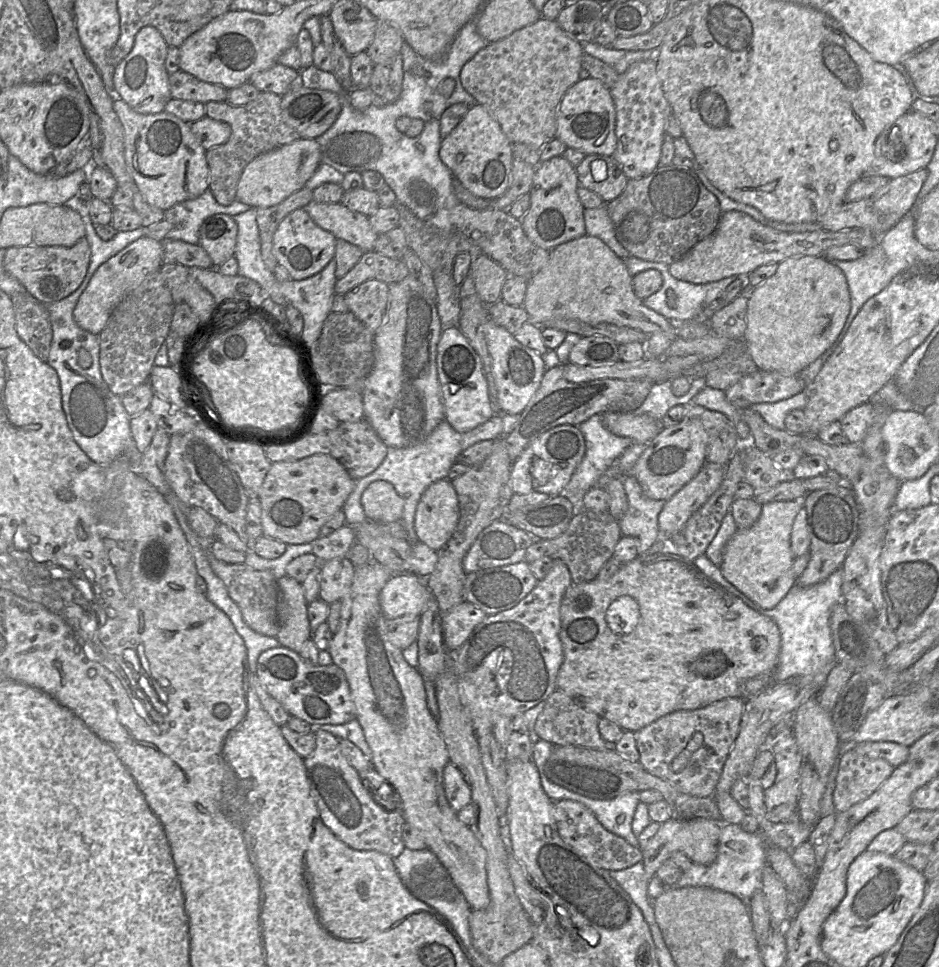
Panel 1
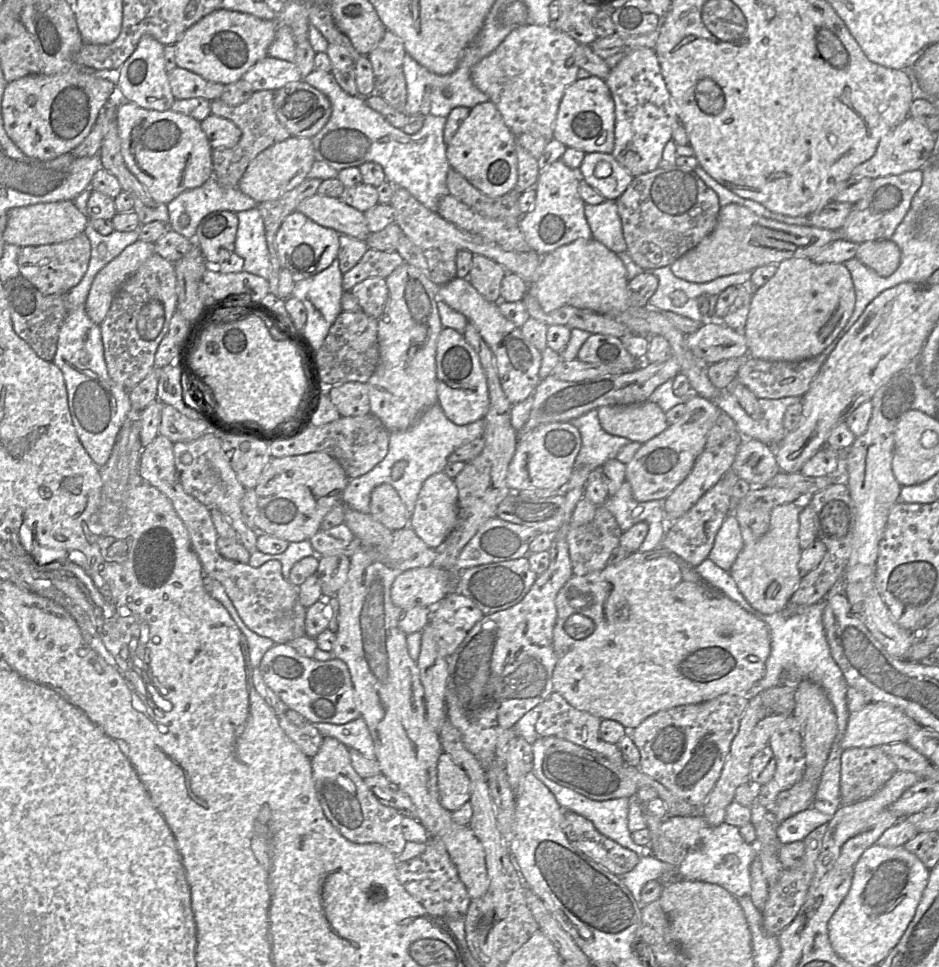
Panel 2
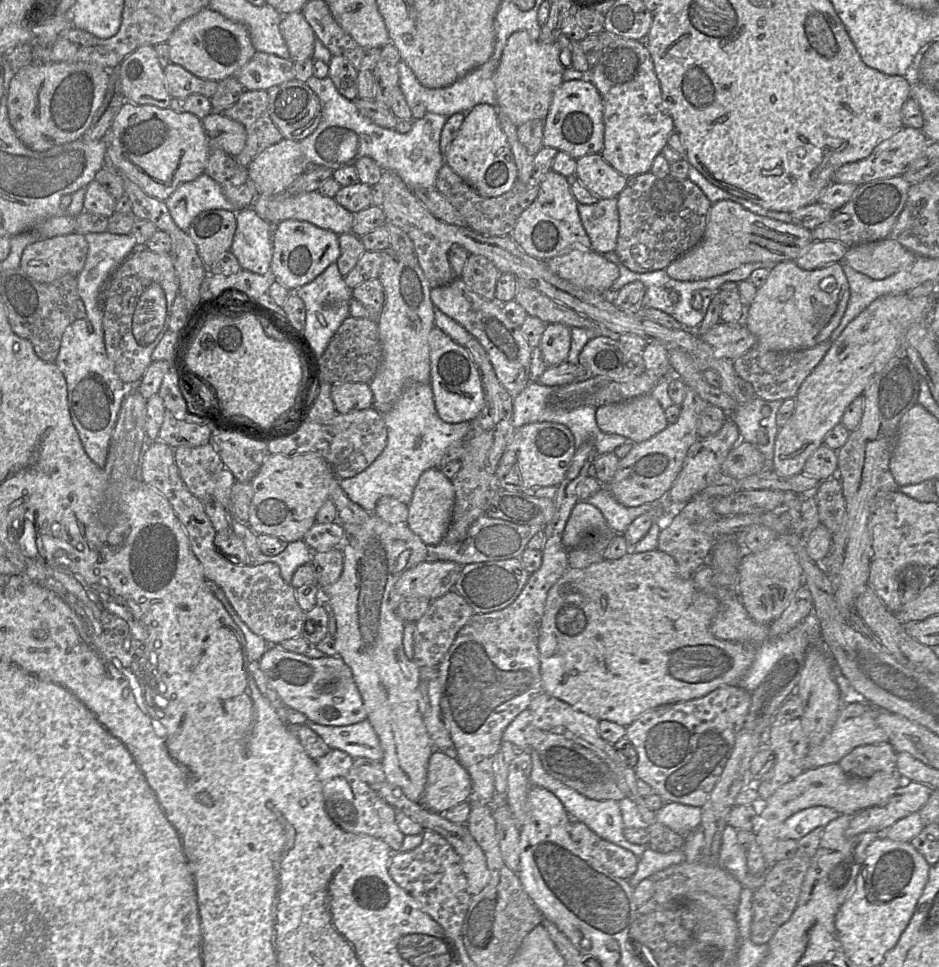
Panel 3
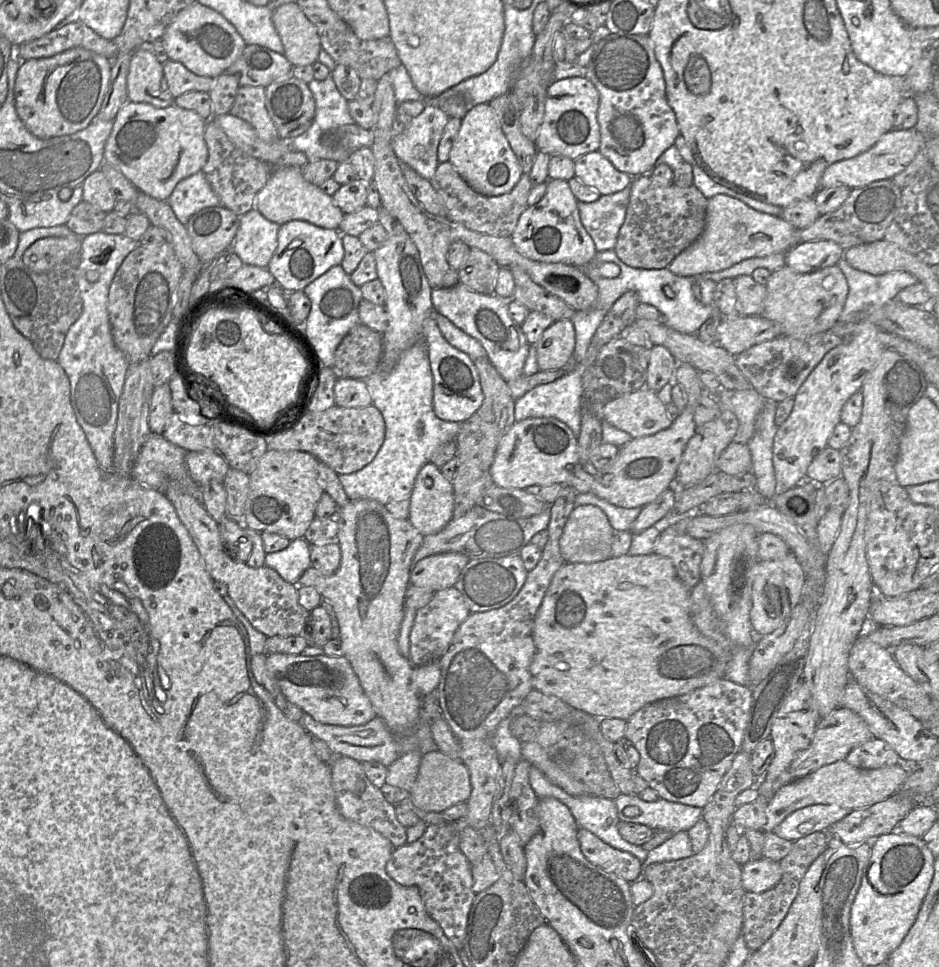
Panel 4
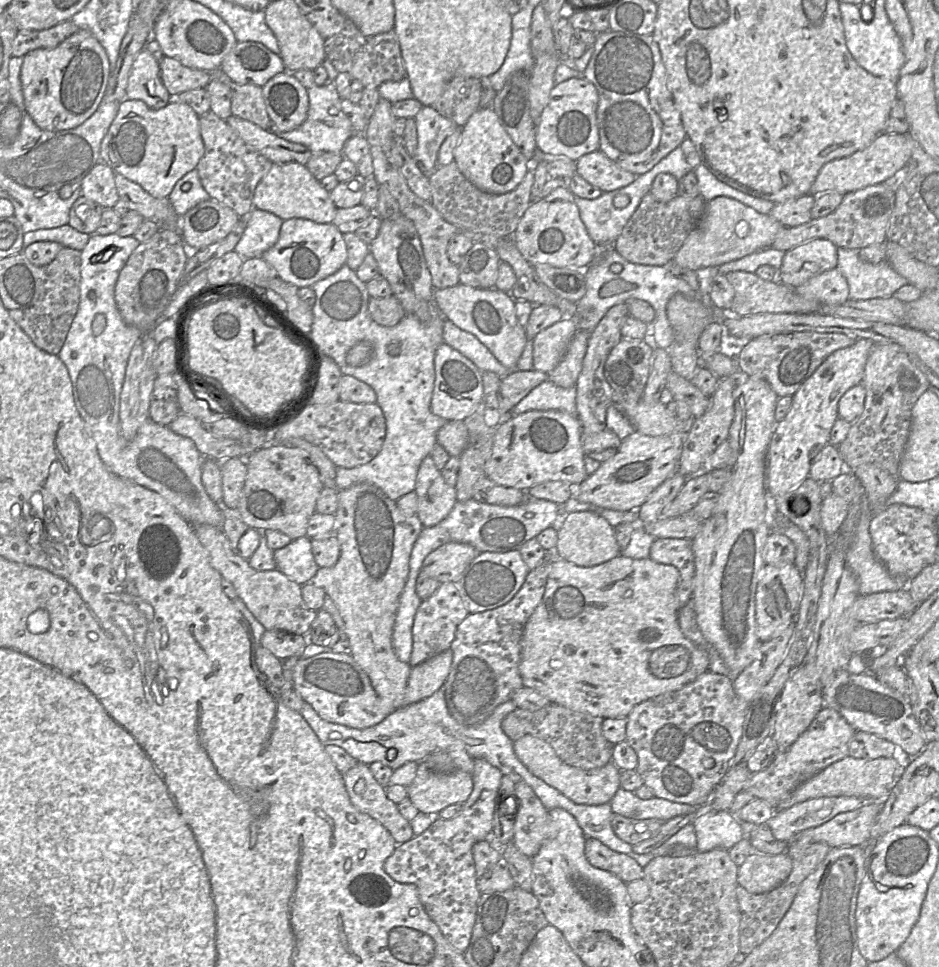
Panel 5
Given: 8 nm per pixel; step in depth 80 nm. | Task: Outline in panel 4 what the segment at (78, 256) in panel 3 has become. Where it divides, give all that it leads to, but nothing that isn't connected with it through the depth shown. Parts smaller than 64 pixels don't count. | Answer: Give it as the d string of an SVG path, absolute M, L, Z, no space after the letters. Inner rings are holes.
M77 235L45 237L31 244L21 259L33 272L43 273L70 256L80 256L81 246L82 238Z

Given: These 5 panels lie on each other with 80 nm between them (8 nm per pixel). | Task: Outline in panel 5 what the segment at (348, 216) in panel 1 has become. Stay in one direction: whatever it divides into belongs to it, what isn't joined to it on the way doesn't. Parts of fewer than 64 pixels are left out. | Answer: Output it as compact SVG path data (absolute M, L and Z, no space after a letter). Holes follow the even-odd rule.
M291 162L272 164L267 174L258 183L252 200L253 208L270 212L282 220L308 219L319 224L332 223L337 207L305 165Z

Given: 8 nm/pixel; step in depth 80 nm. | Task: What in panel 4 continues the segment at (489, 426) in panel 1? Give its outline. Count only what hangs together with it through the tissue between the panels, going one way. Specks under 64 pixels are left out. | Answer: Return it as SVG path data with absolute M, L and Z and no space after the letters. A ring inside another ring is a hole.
M424 341L405 350L391 371L377 370L362 380L371 395L372 405L376 407L385 421L385 440L375 458L361 470L338 475L344 492L350 500L371 499L383 505L393 501L409 499L421 468L431 459L436 450L443 444L455 441L460 423L439 419L433 410L433 376L428 352Z

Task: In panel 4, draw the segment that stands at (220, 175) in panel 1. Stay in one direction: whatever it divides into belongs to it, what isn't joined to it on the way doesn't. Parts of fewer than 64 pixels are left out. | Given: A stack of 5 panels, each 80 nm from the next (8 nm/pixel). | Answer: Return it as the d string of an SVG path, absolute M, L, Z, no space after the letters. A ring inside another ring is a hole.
M240 85L229 113L248 122L262 141L270 143L280 139L266 109L265 88Z

